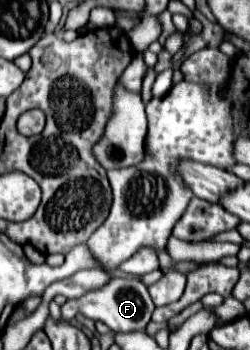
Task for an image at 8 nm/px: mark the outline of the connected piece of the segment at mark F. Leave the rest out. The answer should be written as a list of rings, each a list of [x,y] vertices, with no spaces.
[[[112,277],[108,285],[104,285],[102,289],[90,291],[80,299],[70,299],[66,301],[62,307],[62,319],[64,321],[72,321],[76,317],[76,313],[84,313],[86,317],[92,317],[94,321],[104,321],[114,333],[132,333],[132,331],[144,331],[152,311],[154,311],[154,303],[150,301],[148,289],[144,283],[140,283],[136,277]]]

